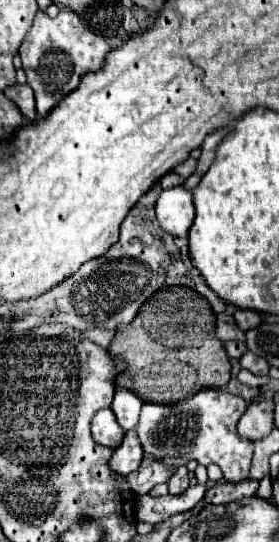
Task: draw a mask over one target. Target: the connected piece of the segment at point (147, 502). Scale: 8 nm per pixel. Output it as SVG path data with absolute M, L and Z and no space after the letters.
M195 484L195 486L189 486L179 496L167 494L167 496L153 498L153 496L145 494L137 500L137 518L143 522L155 522L155 524L163 522L163 520L171 518L173 514L191 510L205 496L205 490L207 488L203 484Z

